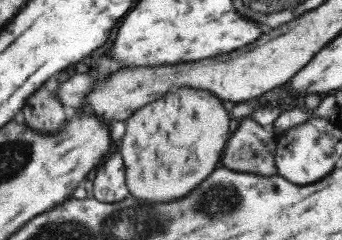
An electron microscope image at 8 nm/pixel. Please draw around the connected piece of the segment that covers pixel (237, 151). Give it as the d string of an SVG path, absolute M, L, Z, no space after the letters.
M250 118L241 120L232 135L227 138L227 143L221 152L221 163L224 168L239 173L260 174L260 176L276 175L276 167L273 159L275 139L272 130L265 128Z

